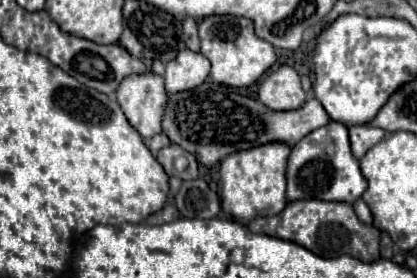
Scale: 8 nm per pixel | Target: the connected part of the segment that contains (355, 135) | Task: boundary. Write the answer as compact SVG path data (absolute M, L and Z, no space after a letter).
M356 125L356 127L350 127L348 133L350 133L352 153L354 153L356 159L362 159L370 147L374 147L380 139L386 137L386 131L384 131L384 129L368 127L368 125Z

